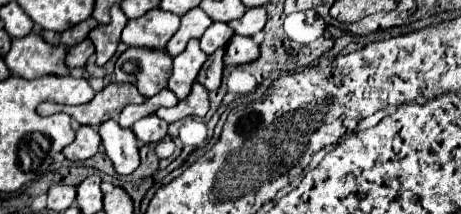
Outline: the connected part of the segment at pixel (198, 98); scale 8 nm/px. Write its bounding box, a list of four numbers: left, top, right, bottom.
[156,82,210,124]

